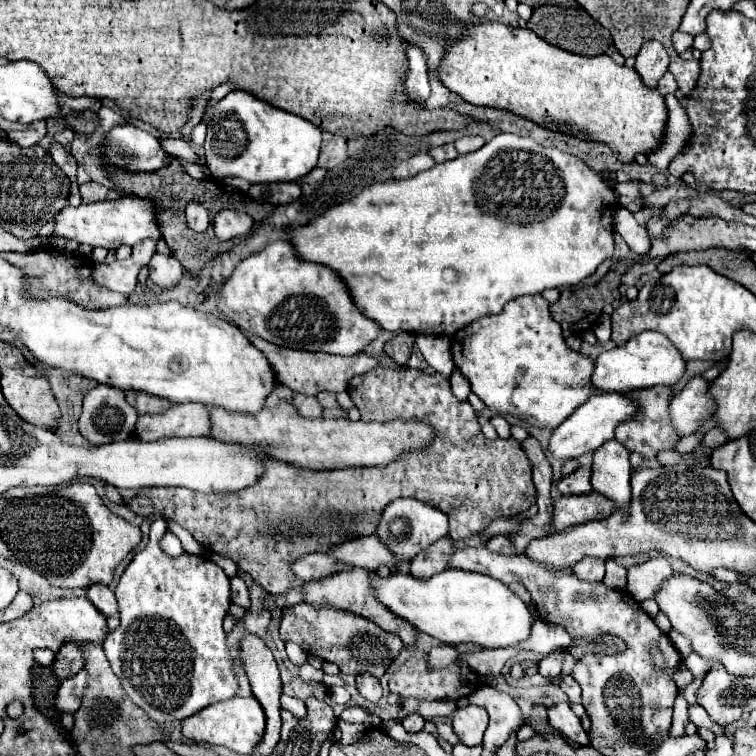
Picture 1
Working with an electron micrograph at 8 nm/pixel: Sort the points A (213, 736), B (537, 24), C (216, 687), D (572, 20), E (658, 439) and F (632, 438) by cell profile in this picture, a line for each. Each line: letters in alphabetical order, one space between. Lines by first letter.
A
B D
C
E F

